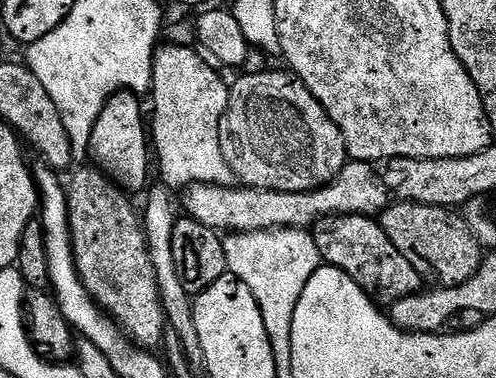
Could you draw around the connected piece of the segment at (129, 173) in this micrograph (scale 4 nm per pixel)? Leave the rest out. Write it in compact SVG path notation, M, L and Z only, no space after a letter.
M120 92L103 106L91 130L89 160L101 174L120 190L135 195L147 188L148 167L152 165L146 121L142 119L141 100L131 92Z

